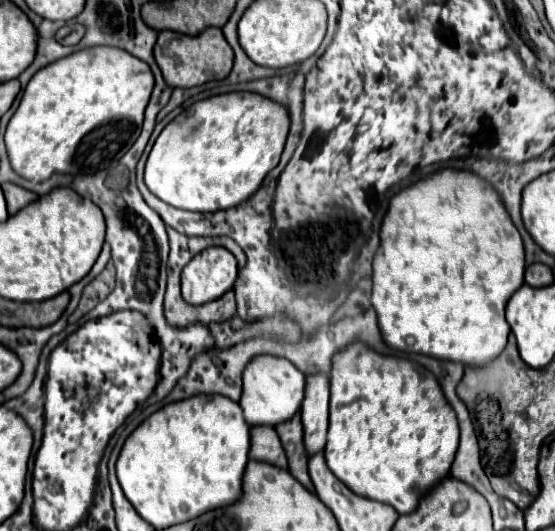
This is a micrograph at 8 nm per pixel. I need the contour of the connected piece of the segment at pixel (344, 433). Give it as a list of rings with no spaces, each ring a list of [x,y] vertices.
[[[350,344],[350,348],[342,348],[338,356],[332,360],[332,370],[330,370],[330,428],[328,428],[328,444],[326,444],[326,462],[330,470],[356,494],[370,498],[370,500],[380,500],[398,510],[398,514],[410,514],[416,510],[420,496],[426,496],[442,478],[448,476],[450,466],[454,462],[454,454],[458,448],[458,420],[454,408],[448,404],[438,380],[430,370],[424,366],[410,362],[406,358],[396,358],[396,356],[384,356],[374,352],[368,344]]]

